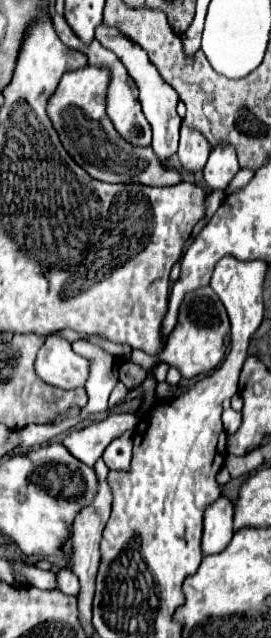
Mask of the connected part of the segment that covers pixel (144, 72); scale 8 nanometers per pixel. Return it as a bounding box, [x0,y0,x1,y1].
[95,24,181,164]

